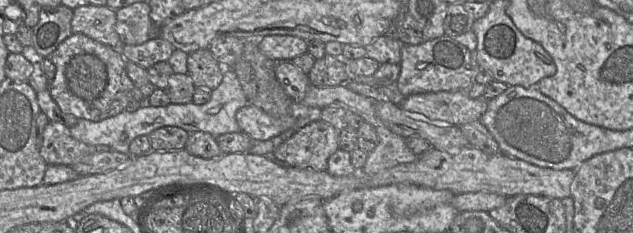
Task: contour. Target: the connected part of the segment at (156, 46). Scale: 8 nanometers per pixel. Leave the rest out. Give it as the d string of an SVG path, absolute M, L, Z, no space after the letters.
M162 37L139 45L120 45L120 51L127 62L133 62L147 69L160 61L168 61L175 47Z

